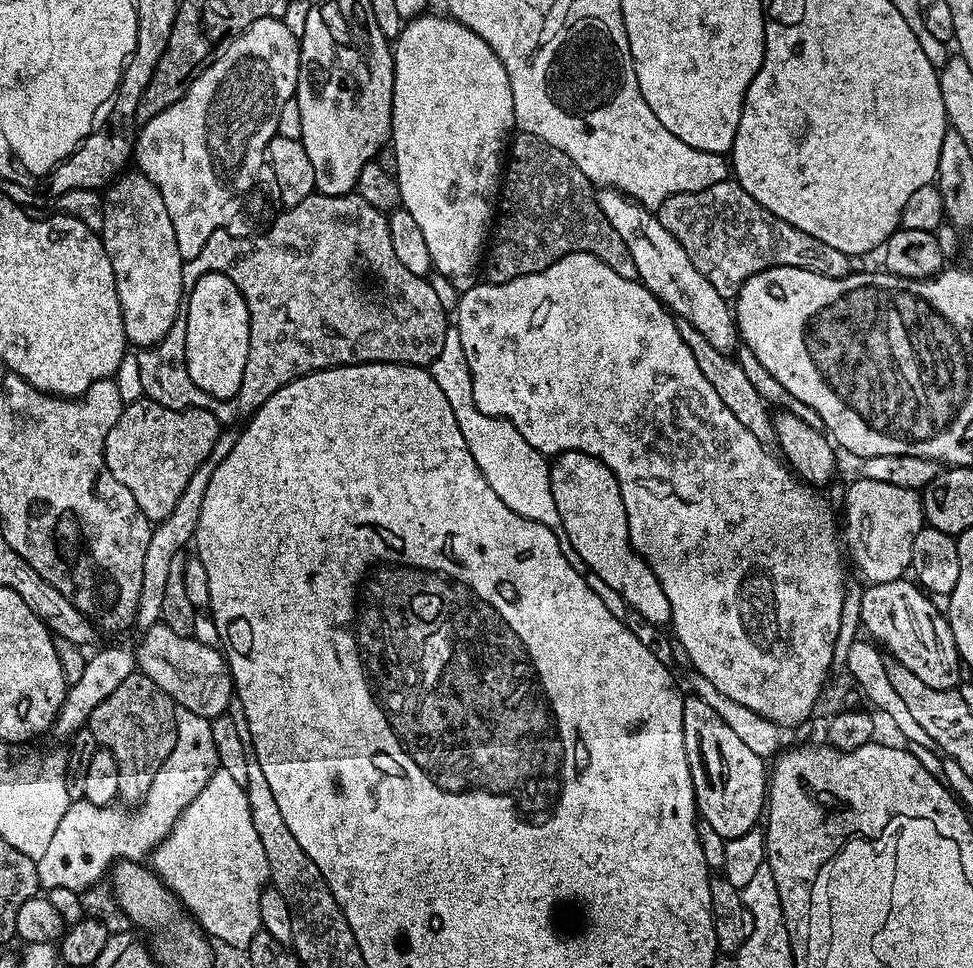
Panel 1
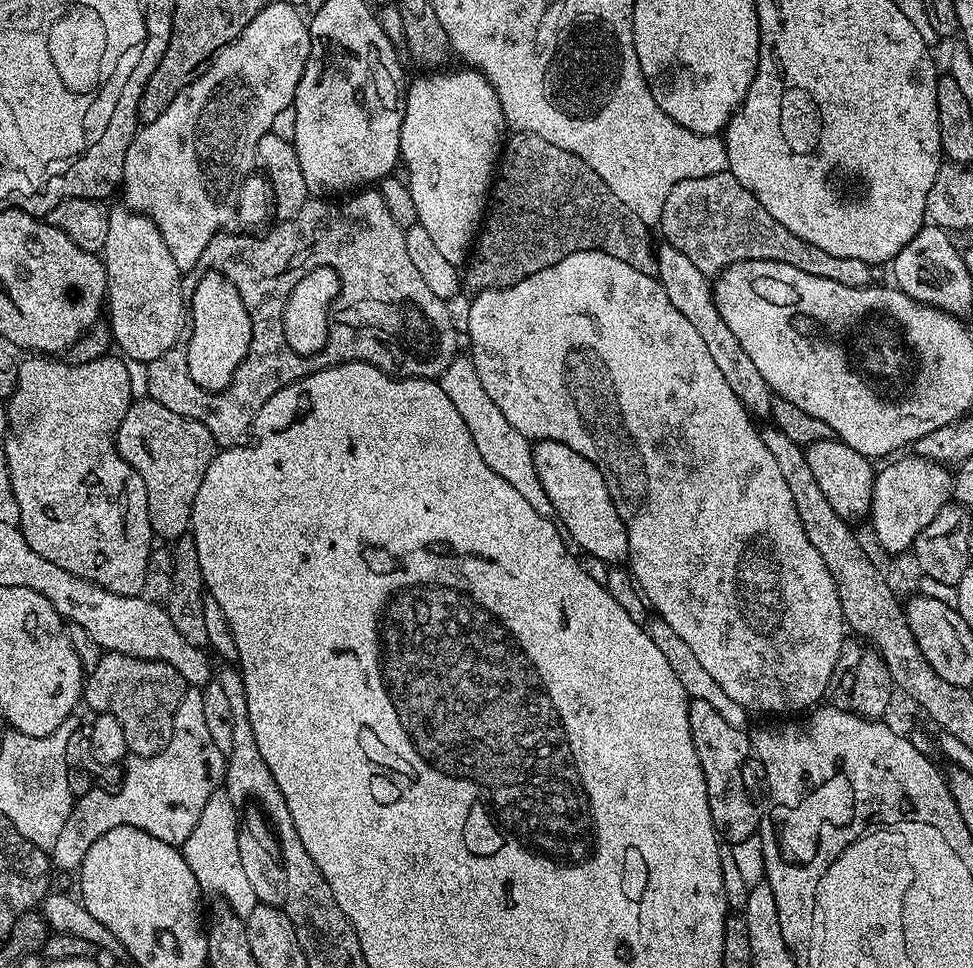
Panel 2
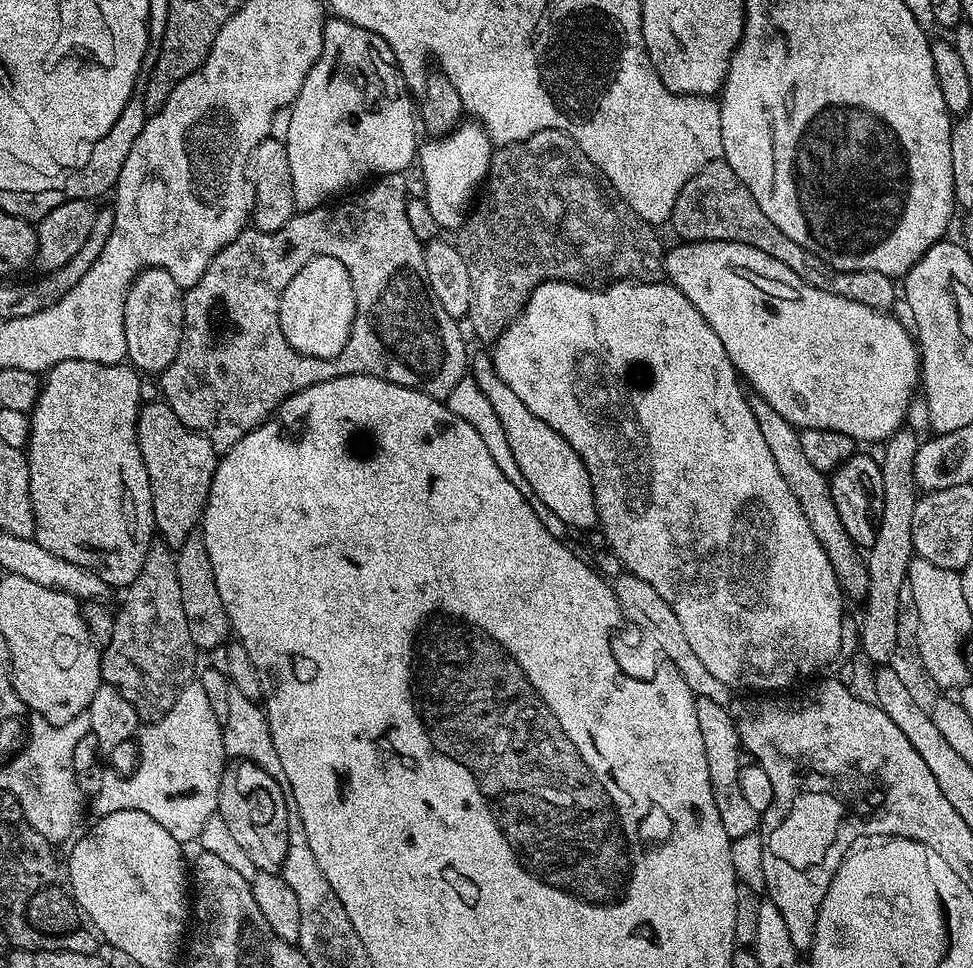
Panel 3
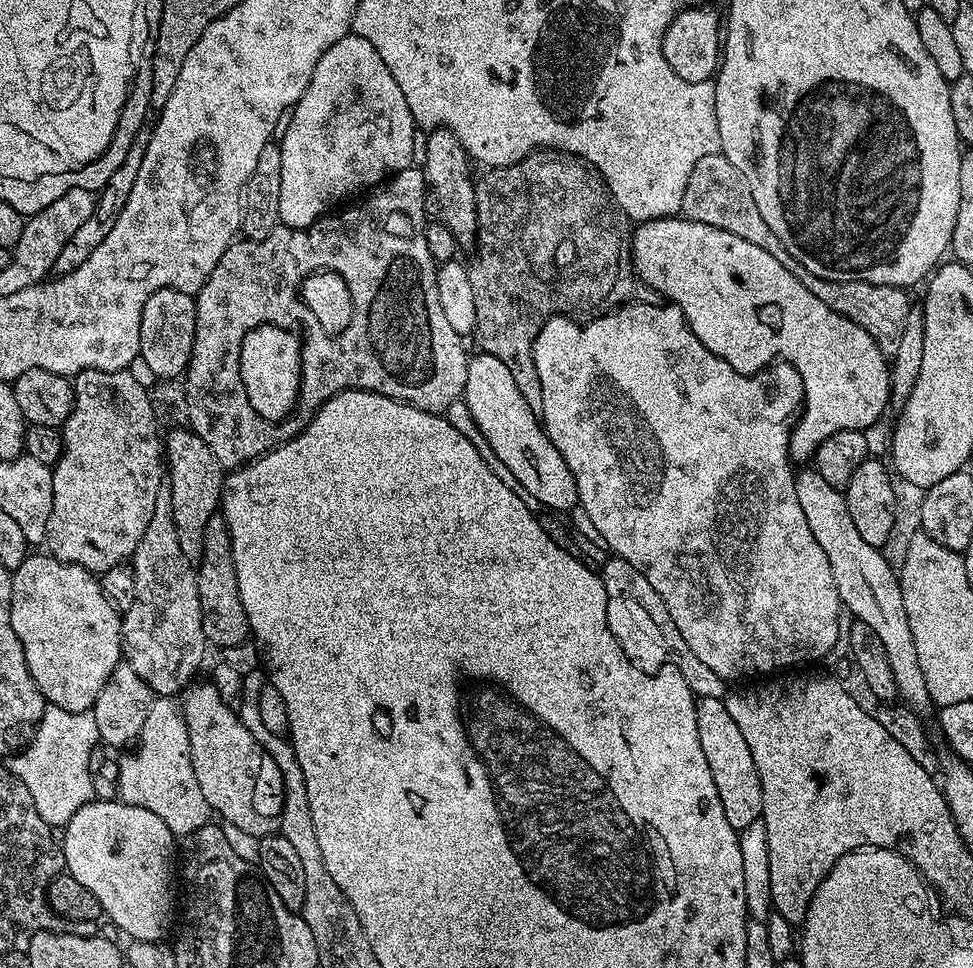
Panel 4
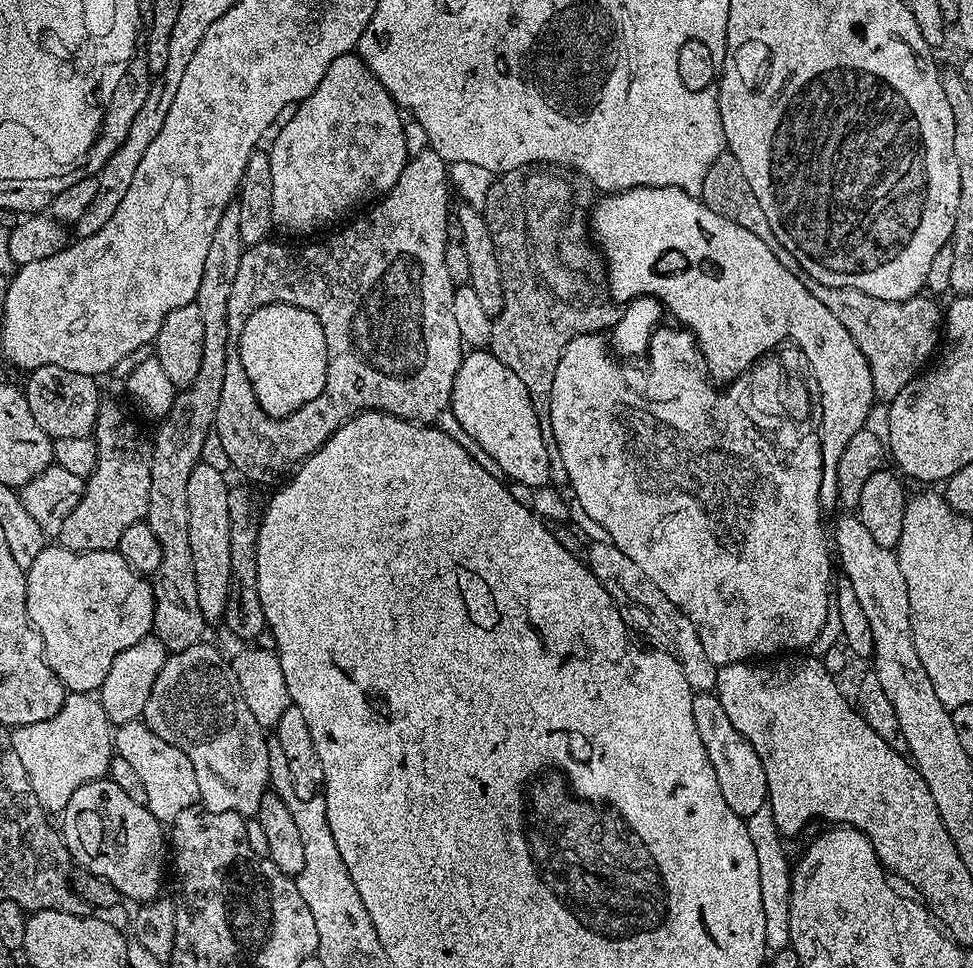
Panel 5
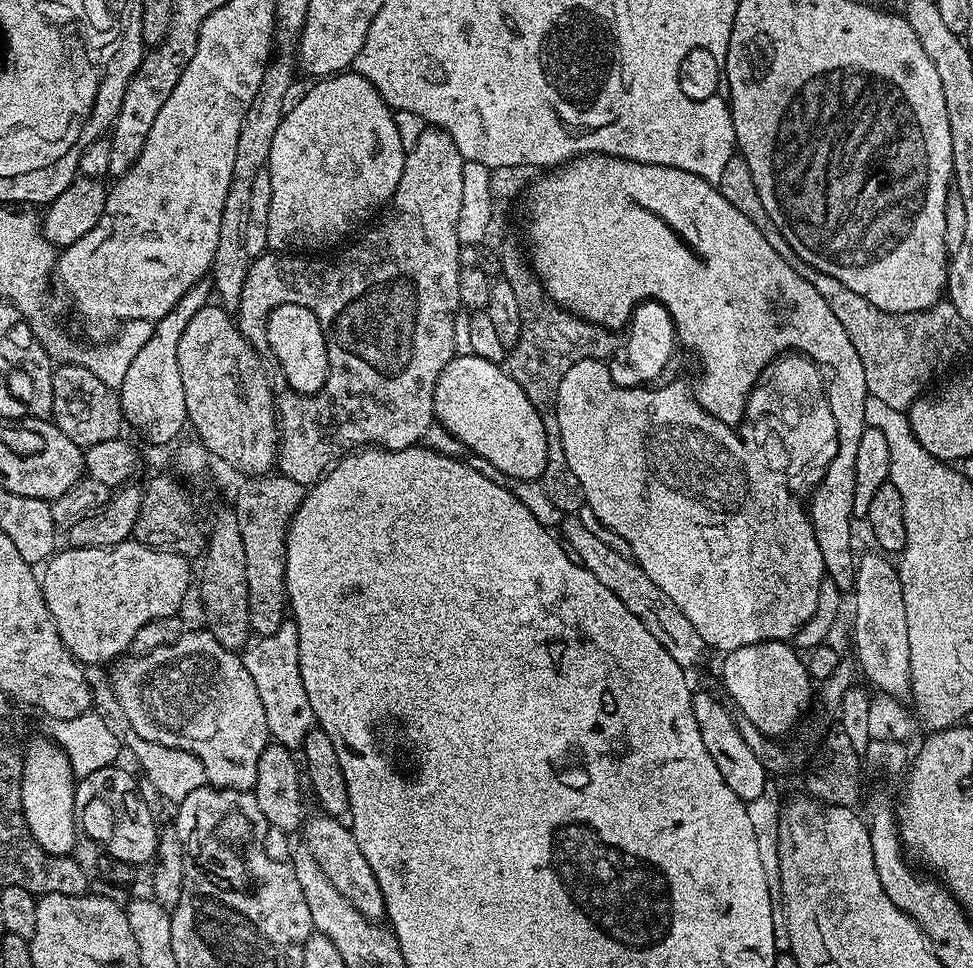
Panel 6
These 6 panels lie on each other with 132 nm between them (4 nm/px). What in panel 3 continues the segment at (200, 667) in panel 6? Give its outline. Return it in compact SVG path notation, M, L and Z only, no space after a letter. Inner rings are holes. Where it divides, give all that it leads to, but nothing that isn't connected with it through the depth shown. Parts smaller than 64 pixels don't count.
M238 760L225 767L220 779L216 811L222 822L226 822L238 846L246 850L250 862L254 862L256 869L261 872L279 873L284 867L288 849L289 803L281 781L266 774L262 766L249 760Z

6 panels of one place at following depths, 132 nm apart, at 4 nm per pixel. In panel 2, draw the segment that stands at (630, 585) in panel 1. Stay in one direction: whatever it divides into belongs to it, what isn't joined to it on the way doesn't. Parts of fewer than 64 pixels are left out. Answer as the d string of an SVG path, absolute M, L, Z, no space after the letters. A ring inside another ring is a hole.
M553 440L535 441L532 457L538 482L553 503L555 519L567 539L596 560L623 565L628 559L626 526L610 498L610 490L606 490L606 478L602 478L598 466L582 458L578 450L570 450L570 446Z

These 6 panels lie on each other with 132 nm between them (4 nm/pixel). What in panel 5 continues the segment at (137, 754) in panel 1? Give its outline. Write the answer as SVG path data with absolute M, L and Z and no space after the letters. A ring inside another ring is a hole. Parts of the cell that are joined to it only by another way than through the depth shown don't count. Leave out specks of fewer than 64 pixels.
M233 202L228 204L226 210L223 211L222 219L218 222L218 227L214 230L214 239L210 242L209 253L206 254L206 263L203 267L202 272L202 285L198 288L198 294L196 295L194 303L198 306L198 310L202 314L202 358L200 359L200 366L198 368L198 374L194 378L194 382L183 385L175 393L173 398L173 405L170 406L169 413L159 421L158 426L160 429L156 432L156 440L151 441L152 445L152 470L150 472L150 502L148 503L148 515L146 522L150 526L150 530L158 538L160 543L160 564L155 570L154 575L151 577L150 583L153 592L156 594L156 613L154 614L154 632L155 635L164 643L165 648L168 649L169 653L181 652L186 650L190 646L201 643L202 637L200 636L204 632L206 627L206 621L202 614L202 606L198 606L198 582L196 581L196 575L194 574L194 562L190 558L190 538L188 537L188 519L190 518L190 510L188 509L188 503L186 502L186 486L190 486L190 474L194 470L196 464L201 463L202 457L200 456L204 452L204 443L207 442L208 436L210 440L210 433L213 431L216 423L216 411L218 410L218 402L220 401L220 395L222 394L222 386L224 385L224 375L226 374L226 362L228 361L228 349L230 347L230 326L228 325L228 307L230 306L230 295L231 289L234 286L236 275L238 275L239 263L242 260L242 254L244 253L246 245L242 242L241 234L239 233L239 207Z

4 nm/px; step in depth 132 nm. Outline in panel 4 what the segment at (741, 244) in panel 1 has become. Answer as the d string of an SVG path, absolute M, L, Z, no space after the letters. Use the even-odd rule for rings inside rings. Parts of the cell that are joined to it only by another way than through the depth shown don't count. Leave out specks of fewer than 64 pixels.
M723 152L706 154L706 158L701 158L694 165L694 170L690 170L690 182L686 182L686 194L682 194L680 212L685 220L706 222L710 226L718 226L718 230L730 230L730 234L738 234L738 238L746 238L746 242L762 246L762 250L766 250L766 254L774 254L774 258L778 258L778 262L782 262L782 266L786 266L786 270L790 270L790 274L794 274L794 278L798 278L798 282L802 282L806 290L822 298L822 302L826 302L830 310L850 318L850 322L858 322L858 326L862 326L862 330L866 330L866 334L870 334L870 338L878 342L885 356L892 358L895 355L910 309L909 293L894 286L861 280L827 280L818 278L818 274L810 274L810 270L806 270L806 266L802 266L802 262L798 262L798 258L794 258L794 254L786 250L778 234L774 234L774 230L770 230L769 224L762 219L758 202L754 202L754 194L750 194L750 186L742 170L738 170L738 166L734 166L734 162L730 162L730 158L726 158Z

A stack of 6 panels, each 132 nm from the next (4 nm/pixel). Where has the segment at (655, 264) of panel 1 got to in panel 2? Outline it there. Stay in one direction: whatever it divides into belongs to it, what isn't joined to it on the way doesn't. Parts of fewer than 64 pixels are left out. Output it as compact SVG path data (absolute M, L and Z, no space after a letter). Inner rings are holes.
M666 242L656 248L656 276L666 290L666 296L670 298L670 302L674 302L674 306L678 310L682 310L682 314L686 314L686 318L692 323L694 330L698 330L702 342L706 342L706 346L710 349L710 355L718 365L718 370L722 370L722 378L726 378L730 390L734 390L734 394L738 394L738 402L742 402L744 409L753 417L771 417L774 399L772 387L754 367L754 361L746 355L746 350L742 350L742 346L738 346L738 338L734 338L730 326L726 326L726 322L722 322L722 314L718 314L718 306L714 302L712 293L713 285L710 283L709 277L704 276L702 270L698 270L698 266L694 266L694 262L690 262L690 258L686 258L686 254L682 254L682 250L678 250Z

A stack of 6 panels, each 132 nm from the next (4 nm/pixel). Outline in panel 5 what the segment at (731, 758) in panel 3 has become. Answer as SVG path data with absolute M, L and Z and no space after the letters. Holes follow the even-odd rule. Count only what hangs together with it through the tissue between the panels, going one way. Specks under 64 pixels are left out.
M697 692L692 697L694 706L694 726L698 726L698 734L702 737L702 746L706 746L706 754L714 766L714 774L718 774L718 786L722 786L722 798L726 798L726 806L734 810L734 814L747 818L757 810L765 808L768 802L768 787L766 786L766 774L762 770L762 762L758 754L754 754L754 746L742 734L738 734L738 729L734 727L734 722L730 722L730 717L726 715L726 709L722 702L712 692Z

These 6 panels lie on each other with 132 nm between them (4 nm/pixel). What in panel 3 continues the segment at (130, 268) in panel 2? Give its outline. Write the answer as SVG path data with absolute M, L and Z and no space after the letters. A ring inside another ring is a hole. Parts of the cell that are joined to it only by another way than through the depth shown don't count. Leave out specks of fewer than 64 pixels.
M147 268L130 286L124 303L127 359L132 367L141 373L159 374L166 370L166 366L170 366L170 362L174 362L178 354L178 346L182 342L182 330L184 329L184 294L185 289L180 288L178 282L174 282L174 278L170 278L170 274L166 274L166 270L161 268Z

